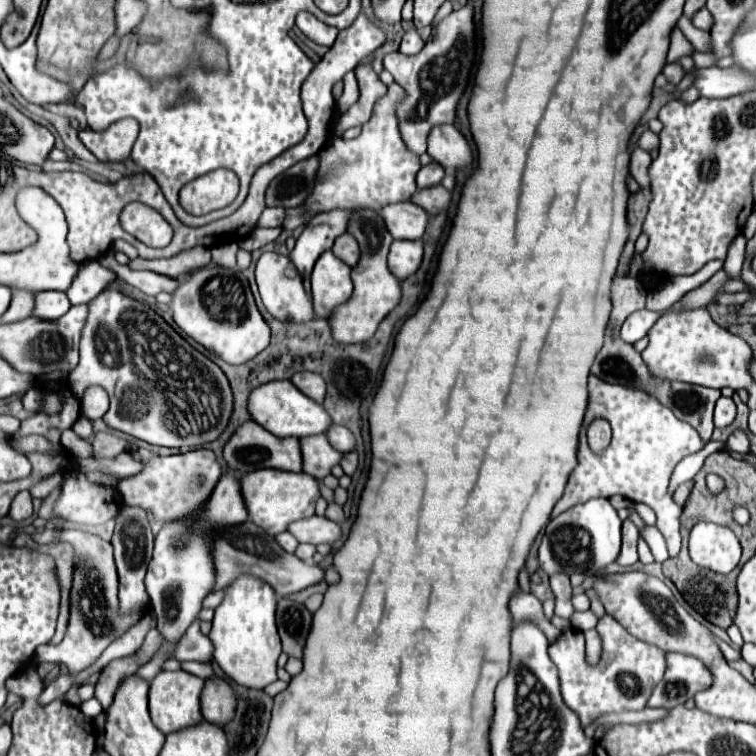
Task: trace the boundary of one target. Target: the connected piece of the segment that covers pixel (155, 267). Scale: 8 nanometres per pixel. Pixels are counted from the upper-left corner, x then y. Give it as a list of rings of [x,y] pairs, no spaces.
[[[193,247],[193,249],[181,251],[175,257],[167,257],[167,259],[141,259],[141,257],[137,257],[129,263],[131,269],[147,269],[147,271],[161,273],[161,275],[175,277],[175,279],[189,275],[191,271],[203,269],[207,265],[211,265],[211,253],[207,247]]]

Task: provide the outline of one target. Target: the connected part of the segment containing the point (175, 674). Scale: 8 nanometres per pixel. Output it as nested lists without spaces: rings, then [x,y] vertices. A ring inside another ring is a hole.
[[[161,671],[157,673],[157,677],[151,681],[149,687],[149,713],[151,719],[155,723],[155,727],[161,733],[173,733],[185,727],[191,727],[195,723],[199,723],[201,717],[201,709],[199,709],[199,695],[203,689],[203,679],[187,673],[187,671]]]

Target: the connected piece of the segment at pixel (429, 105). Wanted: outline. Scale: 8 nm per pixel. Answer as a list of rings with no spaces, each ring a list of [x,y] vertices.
[[[465,5],[463,9],[453,11],[447,19],[443,19],[439,25],[433,27],[431,39],[425,43],[421,53],[411,57],[399,51],[385,55],[383,59],[385,69],[393,75],[395,83],[401,85],[405,91],[405,97],[397,107],[397,119],[403,143],[411,153],[415,155],[425,153],[427,135],[431,127],[455,121],[455,107],[473,71],[477,47],[479,39],[473,27],[473,9],[471,5]]]

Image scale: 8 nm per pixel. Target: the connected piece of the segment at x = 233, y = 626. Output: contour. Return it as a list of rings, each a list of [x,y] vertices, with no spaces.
[[[251,575],[235,579],[227,591],[223,603],[215,609],[213,627],[209,639],[213,643],[213,659],[223,673],[241,687],[265,689],[277,681],[277,659],[281,655],[281,639],[275,625],[277,595],[271,587]]]

